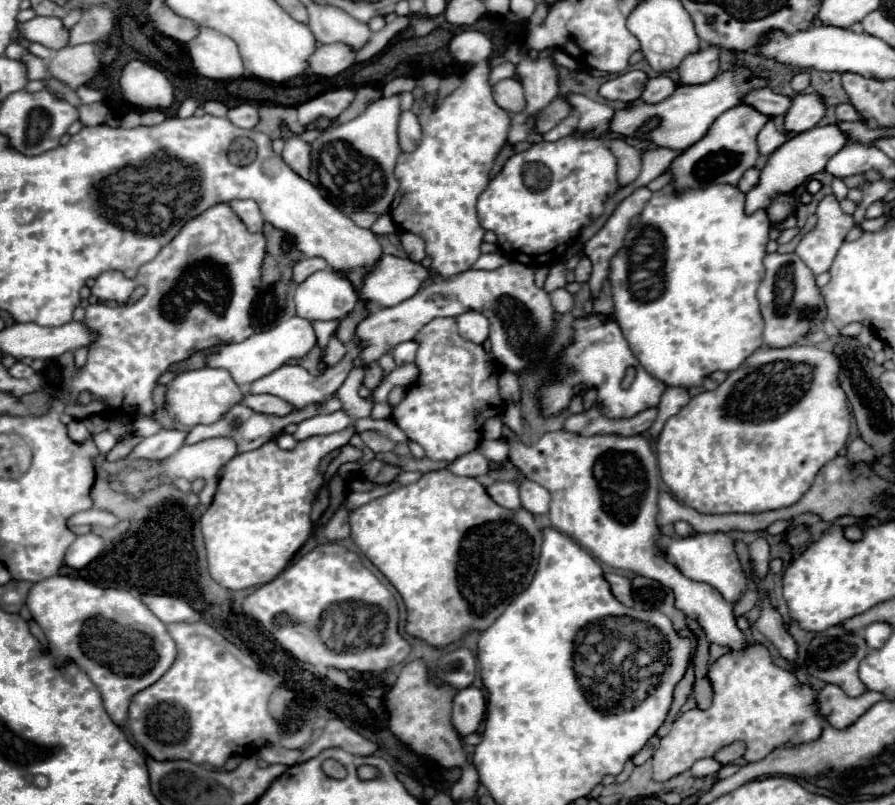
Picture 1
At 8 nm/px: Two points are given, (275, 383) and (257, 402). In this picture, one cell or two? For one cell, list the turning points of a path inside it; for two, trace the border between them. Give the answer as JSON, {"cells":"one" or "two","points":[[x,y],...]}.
{"cells":"two","points":[[247,391],[249,393],[266,393],[277,396],[291,404],[291,407],[294,407],[295,410]]}

